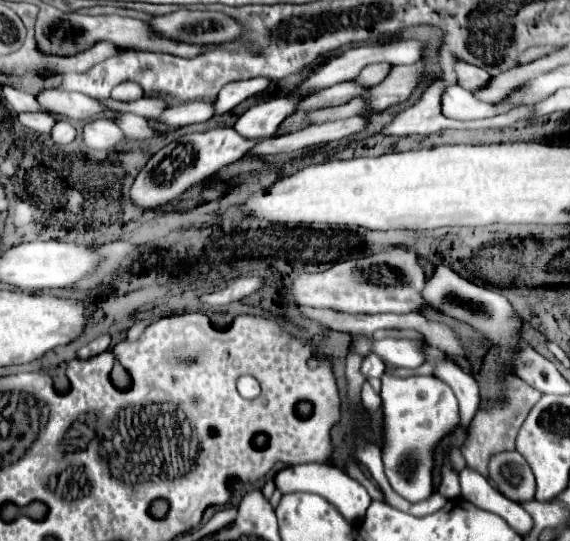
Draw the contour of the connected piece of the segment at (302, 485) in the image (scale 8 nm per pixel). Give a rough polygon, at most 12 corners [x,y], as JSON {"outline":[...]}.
{"outline":[[326,463],[286,467],[282,493],[318,493],[350,523],[371,497],[358,481]]}

